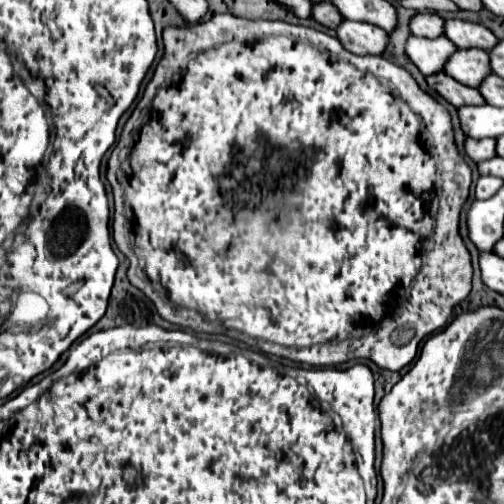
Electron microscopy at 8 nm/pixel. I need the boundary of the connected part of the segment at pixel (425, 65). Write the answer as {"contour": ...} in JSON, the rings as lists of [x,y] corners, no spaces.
{"contour":[[[410,35],[406,39],[406,55],[410,61],[420,69],[422,75],[440,73],[452,51],[456,51],[456,45],[450,43],[448,37],[440,35],[436,39],[420,39],[416,35]]]}

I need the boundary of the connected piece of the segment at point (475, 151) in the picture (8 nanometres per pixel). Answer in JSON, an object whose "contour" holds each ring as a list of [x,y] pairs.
{"contour":[[[466,137],[464,151],[472,161],[484,161],[496,155],[496,139],[472,139]]]}

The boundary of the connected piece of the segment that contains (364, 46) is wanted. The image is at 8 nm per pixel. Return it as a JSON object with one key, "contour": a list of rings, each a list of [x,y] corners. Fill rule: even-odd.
{"contour":[[[344,19],[336,27],[336,37],[348,51],[356,55],[380,55],[388,45],[388,35],[384,29],[362,21]]]}

